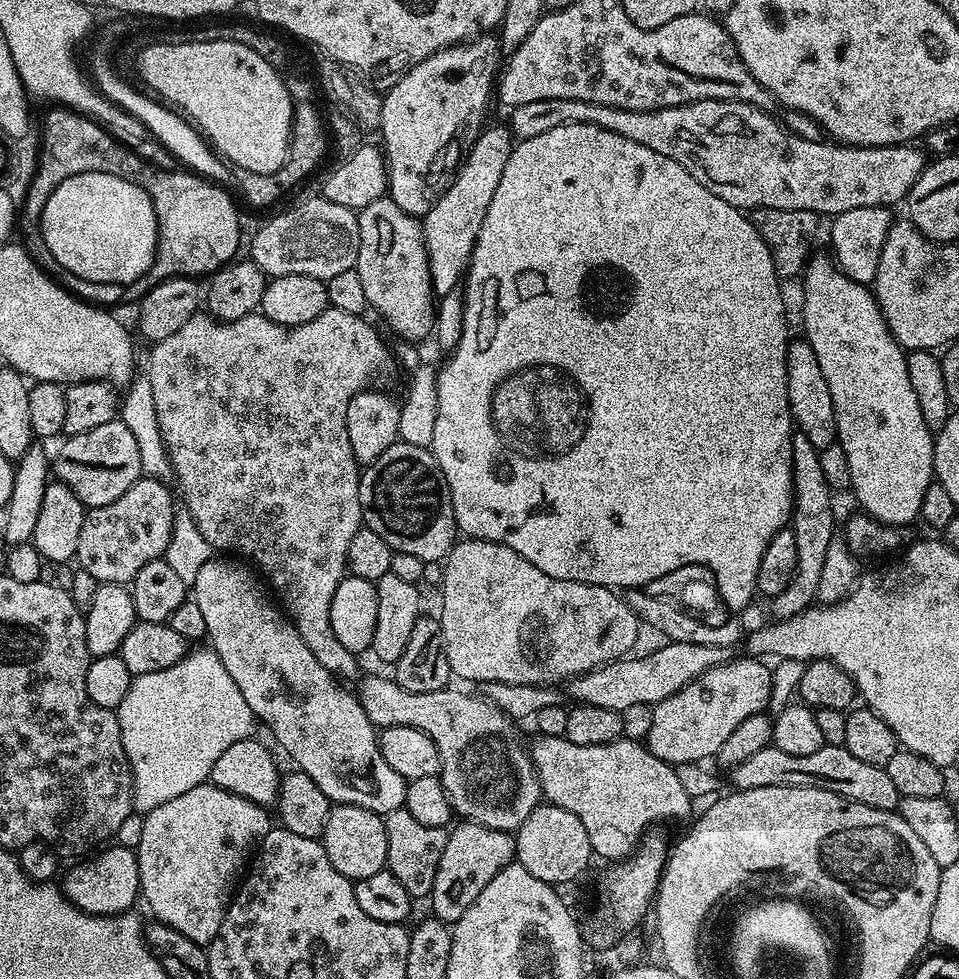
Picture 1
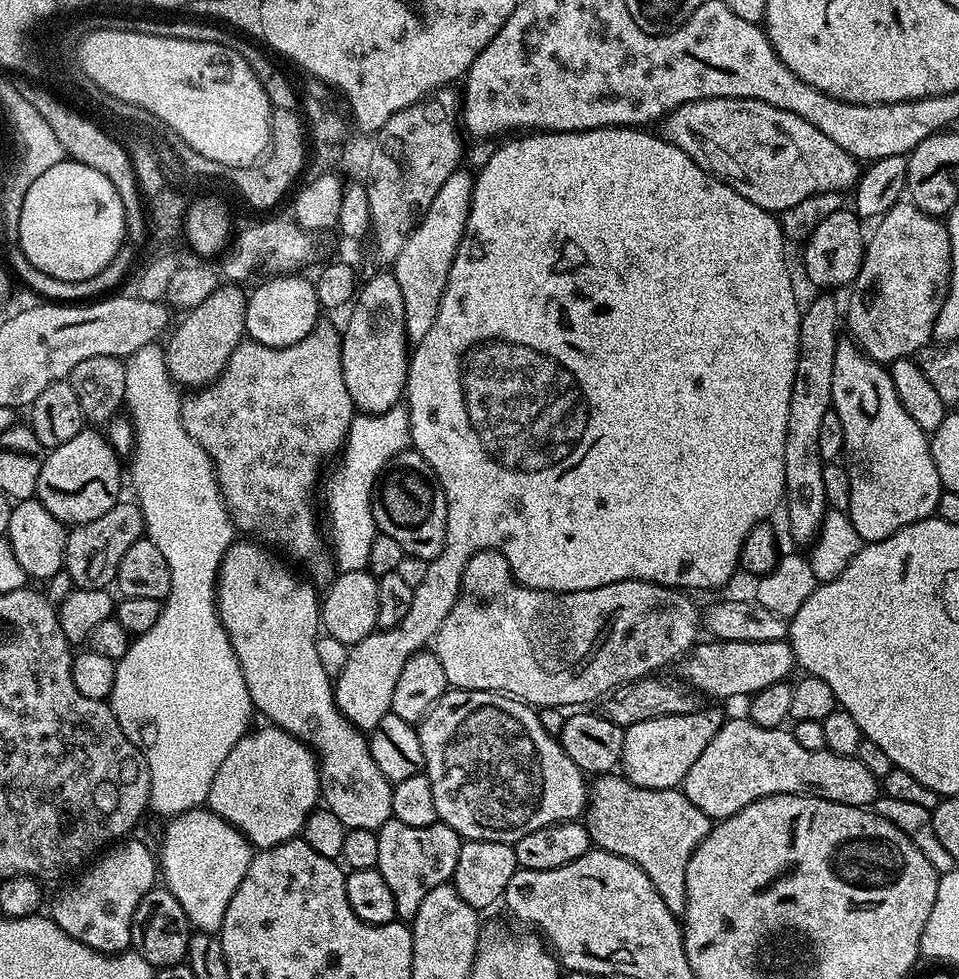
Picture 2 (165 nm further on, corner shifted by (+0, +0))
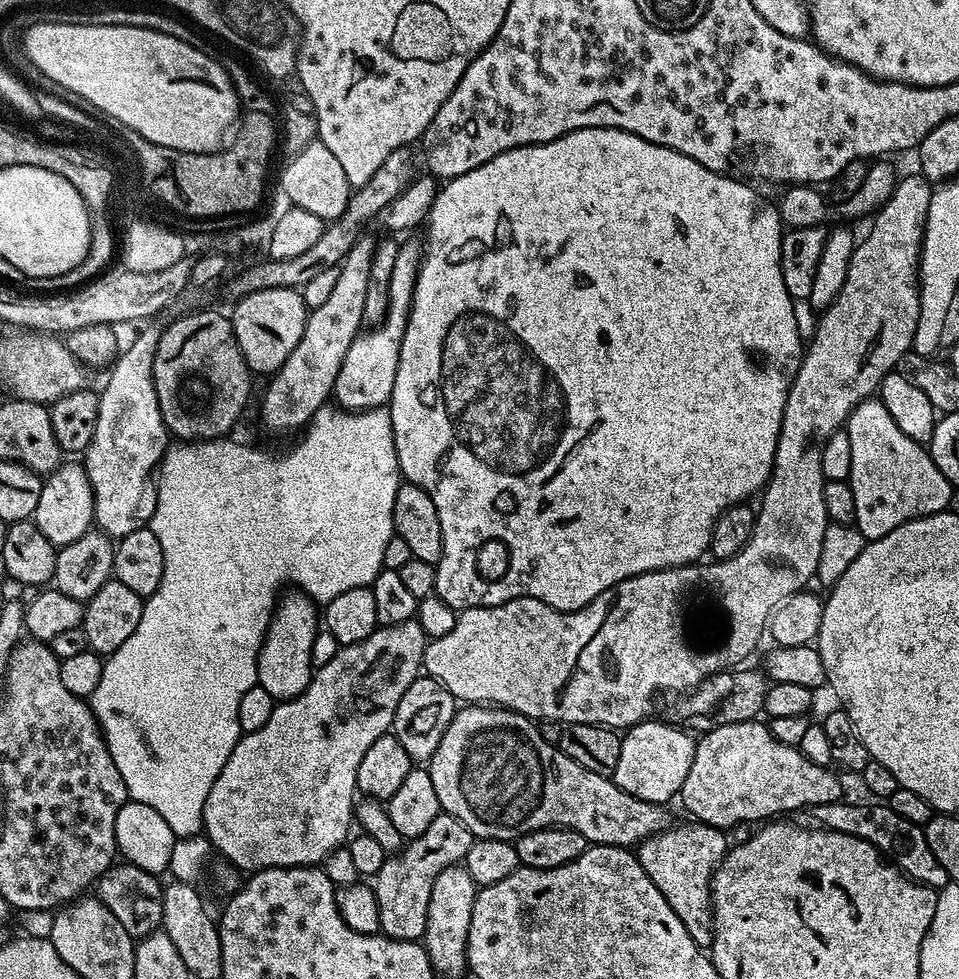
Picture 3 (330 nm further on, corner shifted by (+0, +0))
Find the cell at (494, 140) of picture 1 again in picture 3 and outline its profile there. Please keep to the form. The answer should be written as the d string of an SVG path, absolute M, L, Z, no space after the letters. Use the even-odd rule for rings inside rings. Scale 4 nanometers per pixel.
M412 240L403 241L400 244L398 258L394 258L394 274L390 274L388 309L384 315L384 321L356 336L354 342L350 342L350 350L346 350L346 358L342 358L342 370L338 370L338 378L332 390L332 396L340 403L337 405L341 409L365 412L371 408L385 407L391 400L394 374L398 374L402 334L406 332L406 322L410 318L410 306L414 298L416 279L420 273L421 259L421 245L419 248Z

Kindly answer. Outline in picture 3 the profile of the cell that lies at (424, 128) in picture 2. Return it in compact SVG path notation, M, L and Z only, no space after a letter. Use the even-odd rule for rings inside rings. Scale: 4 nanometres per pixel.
M361 235L360 239L354 242L350 254L338 268L338 279L334 285L334 291L330 294L329 300L311 309L308 314L308 321L302 330L302 338L298 338L298 346L290 350L290 358L282 362L280 369L271 373L268 385L264 388L264 397L260 400L260 420L268 432L292 432L303 429L319 413L320 409L329 403L334 388L334 382L338 378L338 370L342 370L342 358L346 358L346 350L350 350L350 342L354 342L356 336L361 335L364 319L362 310L366 310L366 289L370 283L370 266L374 258L374 250L377 241L371 240L371 235Z

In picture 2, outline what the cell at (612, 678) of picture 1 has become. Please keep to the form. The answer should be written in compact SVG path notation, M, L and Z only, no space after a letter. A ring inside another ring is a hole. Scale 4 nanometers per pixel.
M708 638L705 641L705 644L704 641L697 643L695 649L683 657L679 665L684 675L680 675L683 683L704 696L717 696L720 700L728 700L731 696L751 698L758 690L766 690L766 686L785 683L792 668L797 667L792 645L787 640L734 642Z

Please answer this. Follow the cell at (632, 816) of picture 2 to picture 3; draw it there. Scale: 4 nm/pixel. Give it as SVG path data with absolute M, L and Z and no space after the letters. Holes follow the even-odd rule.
M699 822L687 823L673 823L664 831L641 840L635 853L650 882L662 890L662 898L666 898L674 914L682 918L690 938L708 950L712 946L712 875L727 854L730 840L724 837L727 836L725 829Z

